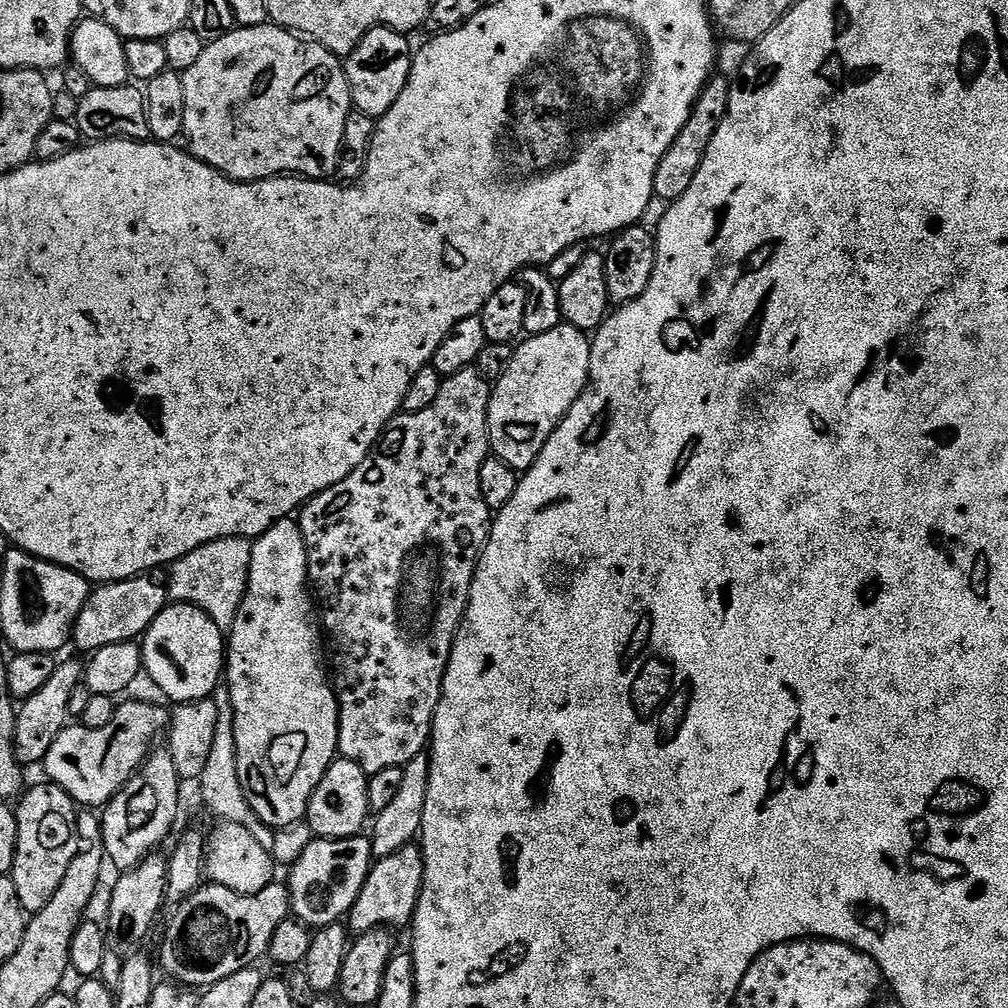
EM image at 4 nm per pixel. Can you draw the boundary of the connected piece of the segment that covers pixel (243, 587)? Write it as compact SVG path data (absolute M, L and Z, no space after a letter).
M231 536L198 546L198 550L186 554L171 565L169 572L172 573L166 579L169 597L177 604L193 604L202 609L206 615L214 618L225 634L231 632L234 618L238 618L242 598L248 589L252 545L251 539Z

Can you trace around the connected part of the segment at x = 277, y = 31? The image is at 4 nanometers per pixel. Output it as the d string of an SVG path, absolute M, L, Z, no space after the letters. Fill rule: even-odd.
M271 22L253 28L241 28L239 26L232 29L226 38L218 38L205 43L202 50L202 58L190 66L183 74L184 78L184 131L183 139L188 139L186 143L187 151L191 152L197 160L210 165L214 170L218 170L222 175L230 177L232 180L269 180L275 176L299 176L310 180L328 180L336 172L336 163L342 157L344 146L344 135L346 134L346 118L354 111L352 107L352 95L348 79L344 73L344 65L341 57L336 56L330 50L326 50L316 41L301 38L295 32L289 32L286 28L281 28Z

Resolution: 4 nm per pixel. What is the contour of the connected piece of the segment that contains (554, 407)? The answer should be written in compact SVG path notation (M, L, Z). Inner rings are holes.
M563 322L554 330L546 330L546 334L527 337L515 345L510 366L506 366L506 374L495 381L492 401L488 407L488 442L495 459L506 462L517 473L528 471L528 467L546 446L550 434L554 434L554 430L560 425L561 418L571 410L574 402L578 402L578 398L587 388L591 353L591 339L573 324Z

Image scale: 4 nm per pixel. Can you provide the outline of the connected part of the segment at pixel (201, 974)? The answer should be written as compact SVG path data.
M211 882L201 884L200 889L194 894L190 894L186 899L179 901L175 905L176 913L168 920L168 925L164 928L164 941L160 944L160 960L158 956L158 964L169 981L175 982L185 988L193 990L207 990L213 988L218 982L222 982L222 978L230 978L230 974L238 974L238 970L243 968L251 968L257 962L256 960L264 960L268 947L270 946L270 938L274 938L274 930L278 930L278 925L283 920L289 919L290 905L288 903L288 885L284 882L274 882L270 886L266 886L266 890L258 890L258 894L247 896L246 894L238 894L234 890L226 890L226 886L218 886Z

